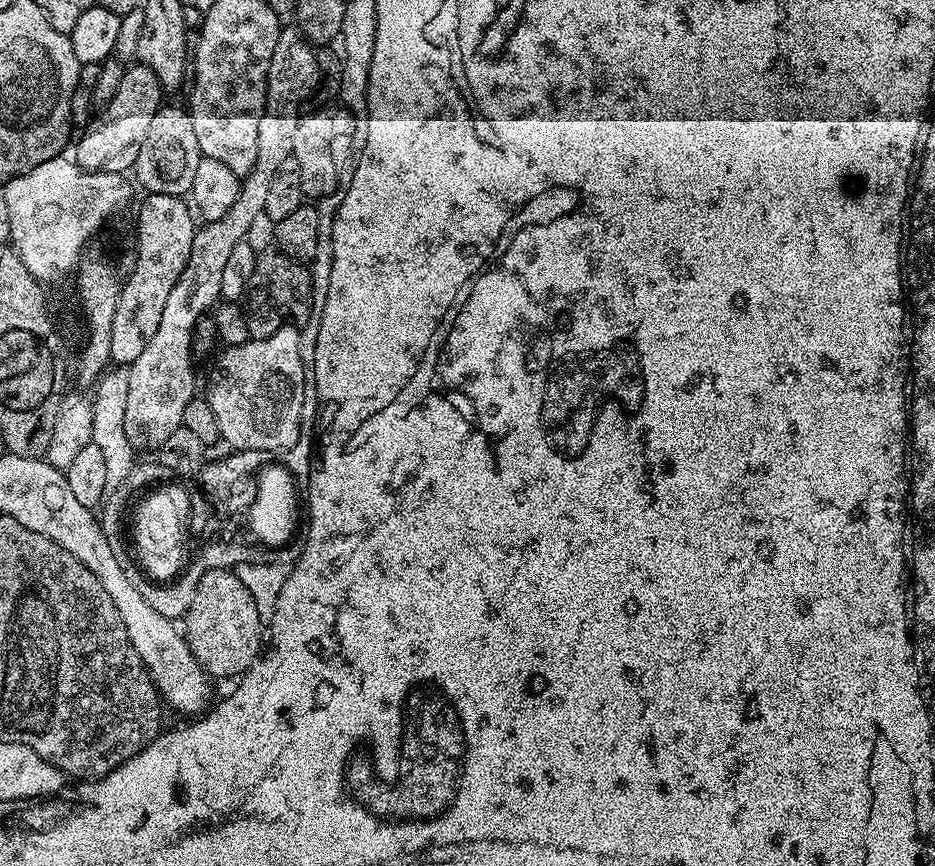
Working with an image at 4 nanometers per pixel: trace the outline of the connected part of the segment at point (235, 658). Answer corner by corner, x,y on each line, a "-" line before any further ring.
222,568
205,573
197,584
195,600
189,606
182,628
194,658
209,677
239,678
256,663
262,652
260,616
262,609
235,571

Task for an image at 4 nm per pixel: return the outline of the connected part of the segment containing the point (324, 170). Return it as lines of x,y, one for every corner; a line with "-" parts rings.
324,106
321,112
312,112
309,116
301,115
298,131
294,133
294,150
292,151
294,170
300,176
305,197
312,202
319,202
328,196
337,195
341,187
340,163
344,160
344,151
347,150
348,144
353,143
352,135
356,129
357,119
347,108
328,107
332,106

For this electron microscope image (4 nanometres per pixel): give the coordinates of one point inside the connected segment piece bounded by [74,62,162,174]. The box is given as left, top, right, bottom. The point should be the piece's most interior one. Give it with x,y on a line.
110,143

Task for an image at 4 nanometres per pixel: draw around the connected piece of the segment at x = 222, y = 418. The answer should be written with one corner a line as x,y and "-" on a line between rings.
296,326
280,328
266,338
261,340
250,338
242,346
225,347
223,351
208,376
208,393
206,393
208,404
214,410
214,418
218,418
220,438
226,439
232,449
241,452
271,454
279,448
292,449
302,435
300,415
302,402
306,398
304,392
306,366
302,362
300,328

